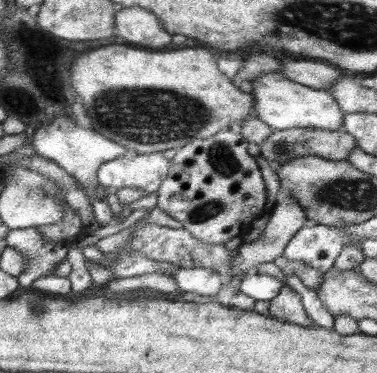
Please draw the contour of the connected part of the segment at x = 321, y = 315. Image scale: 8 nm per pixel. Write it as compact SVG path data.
M285 275L285 285L291 286L291 289L294 289L300 295L303 308L314 321L315 326L333 329L335 317L323 305L323 301L319 299L317 291L309 289L300 279L293 277L293 275Z

